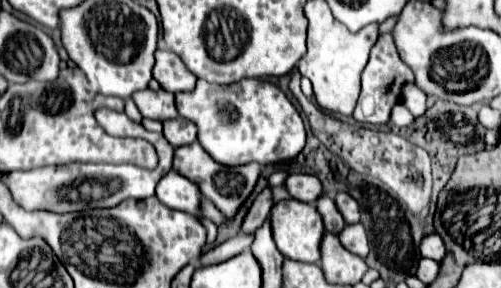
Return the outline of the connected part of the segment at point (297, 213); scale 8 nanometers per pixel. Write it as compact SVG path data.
M295 198L275 202L269 212L269 220L273 230L273 240L285 258L293 258L301 262L319 262L319 246L325 228L313 202L301 202Z

